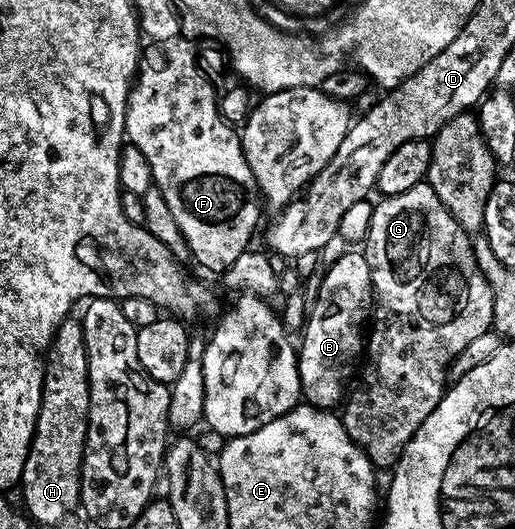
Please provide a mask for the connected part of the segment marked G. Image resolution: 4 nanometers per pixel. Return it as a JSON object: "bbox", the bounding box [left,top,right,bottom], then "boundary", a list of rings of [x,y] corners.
{"bbox":[342,181,494,469],"boundary":[[[427,181],[406,189],[406,193],[383,196],[379,201],[370,217],[368,237],[362,244],[370,265],[374,296],[374,318],[366,339],[368,364],[364,367],[364,384],[356,392],[353,390],[343,404],[342,418],[346,433],[370,457],[373,467],[388,469],[400,460],[404,446],[418,433],[418,425],[442,401],[452,362],[470,341],[492,330],[494,297],[476,260],[473,236],[464,231]]]}

